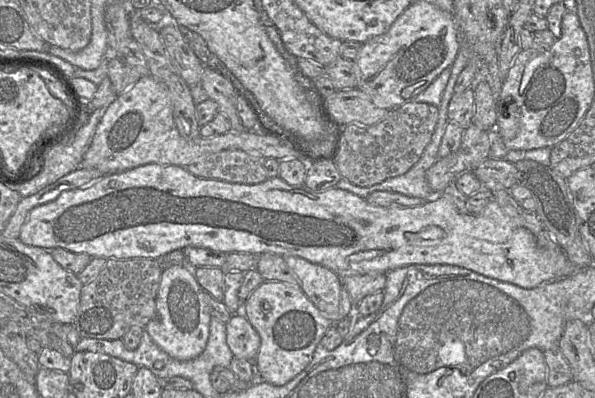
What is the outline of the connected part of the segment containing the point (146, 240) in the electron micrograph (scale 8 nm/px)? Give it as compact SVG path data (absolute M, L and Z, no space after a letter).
M157 163L105 175L88 186L62 192L55 200L31 210L18 238L30 246L43 249L60 247L107 260L156 259L187 247L206 248L226 254L272 253L305 259L330 269L340 277L387 273L412 264L447 264L522 288L534 288L569 277L578 270L562 249L540 246L535 236L511 218L495 199L491 199L479 214L461 214L442 193L417 206L381 207L346 190L330 188L313 192L303 186L289 185L279 176L251 185L229 183L195 176L184 166Z

